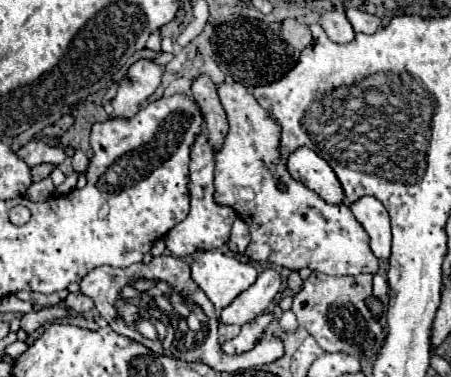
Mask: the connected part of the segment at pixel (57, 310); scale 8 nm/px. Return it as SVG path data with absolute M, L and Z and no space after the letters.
M56 304L50 308L40 308L40 310L32 310L32 312L24 314L20 320L20 326L22 326L22 330L26 330L30 334L30 332L38 330L40 326L44 326L46 322L60 320L66 316L68 316L68 308L64 304Z

